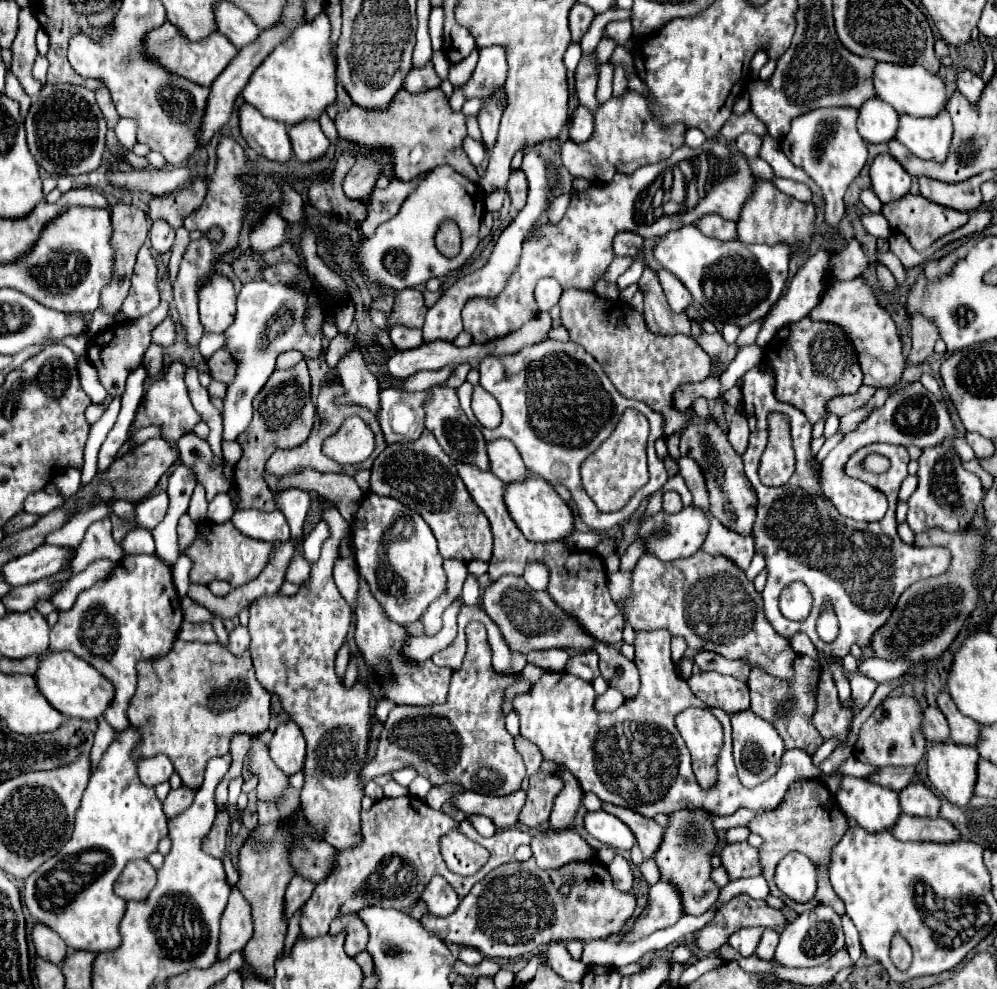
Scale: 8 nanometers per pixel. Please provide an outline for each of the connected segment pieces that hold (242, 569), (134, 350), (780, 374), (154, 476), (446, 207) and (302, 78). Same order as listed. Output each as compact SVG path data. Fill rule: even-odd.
M230 520L224 524L206 524L204 530L208 534L208 544L202 542L198 536L196 542L186 550L186 556L194 562L192 572L190 572L192 582L208 584L212 580L226 580L234 588L238 588L238 586L244 586L250 580L254 580L272 558L274 546L270 542L260 542L260 540L252 540L252 538L244 536L242 532L238 532L234 528L234 524Z
M162 300L146 316L140 316L136 320L124 320L124 324L114 324L112 328L106 328L104 332L100 332L100 336L96 336L96 340L88 340L88 360L96 368L98 380L110 396L116 396L116 394L124 392L124 384L126 384L128 374L132 372L132 368L136 368L140 364L140 360L144 358L144 352L152 344L152 336L150 336L152 330L166 316L168 316L168 302Z
M810 316L780 328L764 348L764 362L774 372L776 398L802 410L810 422L826 420L828 400L856 394L864 380L860 362L856 360L856 350L852 348L848 334L842 332L838 324L812 320Z
M152 438L144 444L140 444L138 448L134 448L132 452L124 454L122 458L116 458L110 466L110 470L104 474L114 482L114 490L116 490L116 498L128 500L128 502L136 502L142 496L148 496L150 490L156 486L156 482L160 480L160 476L178 460L178 448L176 444L168 444L168 440L164 438Z
M436 166L432 168L424 178L422 182L418 184L416 190L412 190L408 194L408 198L404 200L400 212L390 218L388 222L380 224L376 228L376 232L372 236L366 236L364 240L360 238L358 244L354 246L354 256L352 256L352 262L356 262L354 266L354 272L360 270L362 276L368 278L368 282L374 286L374 288L380 288L380 290L390 290L390 292L400 292L404 288L416 288L420 284L424 284L426 280L430 278L442 278L458 268L462 268L466 264L466 260L474 254L474 250L478 248L480 244L480 236L478 236L478 228L480 228L480 220L482 220L482 212L484 212L484 192L478 184L470 182L468 178L464 178L462 174L458 174L454 168L450 166ZM446 218L452 218L458 222L460 226L460 234L462 234L462 250L456 258L446 258L444 254L440 254L434 246L434 234L440 226L442 220Z
M326 12L318 14L312 24L298 26L282 44L268 54L248 80L242 96L256 106L266 118L294 126L302 120L320 120L320 114L336 102L336 58L330 40L330 20Z

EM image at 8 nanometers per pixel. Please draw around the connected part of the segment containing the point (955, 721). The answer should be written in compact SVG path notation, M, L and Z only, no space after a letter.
M946 690L938 694L938 706L950 724L950 730L952 730L950 740L958 746L976 746L978 736L980 736L980 724L976 724L976 720L964 716L956 708L956 704L952 702L952 698Z

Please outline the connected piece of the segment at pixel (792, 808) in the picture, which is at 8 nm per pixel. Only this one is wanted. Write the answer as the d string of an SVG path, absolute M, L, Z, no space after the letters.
M798 780L790 786L790 790L784 796L782 806L772 814L762 814L756 820L748 824L748 828L754 834L760 834L764 838L764 844L760 846L760 860L764 868L764 878L768 880L770 894L782 898L788 908L796 910L798 914L810 910L810 904L798 904L792 898L786 898L774 882L776 864L788 854L788 852L804 852L810 854L810 860L816 866L828 866L828 856L832 854L832 848L842 840L844 832L848 830L848 822L836 804L836 800L830 796L828 788L820 780Z

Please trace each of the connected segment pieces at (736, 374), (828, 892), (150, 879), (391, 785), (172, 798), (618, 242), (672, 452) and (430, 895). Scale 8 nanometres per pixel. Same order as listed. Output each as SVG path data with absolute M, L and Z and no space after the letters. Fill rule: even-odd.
M744 346L744 348L740 348L738 354L736 354L736 358L734 358L734 362L720 376L722 390L720 390L720 396L718 398L722 398L724 392L728 392L744 376L744 372L748 372L760 360L762 360L762 350L758 346Z
M832 886L818 888L818 890L816 890L814 900L812 900L812 908L820 906L820 904L830 906L830 908L834 908L834 910L836 910L836 914L838 914L838 916L844 916L844 902L840 900L840 896L836 896L836 892L834 892L834 888L832 888Z
M132 860L120 874L114 892L124 900L144 900L156 884L156 870L148 860Z
M394 780L389 781L383 787L383 794L385 798L396 798L400 796L408 796L409 792L406 787L400 786Z
M184 786L176 788L176 790L170 790L168 796L166 796L166 800L164 800L164 814L166 814L166 818L172 820L180 812L184 812L192 804L194 794L196 794L194 790L184 788Z
M620 232L614 238L614 254L636 258L638 250L642 248L643 240L642 236L636 236L636 232Z
M673 434L672 436L668 436L666 438L666 445L668 448L669 456L676 463L678 463L678 460L680 458L679 442L680 442L680 434Z
M434 876L430 880L430 884L424 888L420 900L426 902L428 914L432 914L432 916L448 916L460 904L460 898L454 892L454 888L440 876Z

